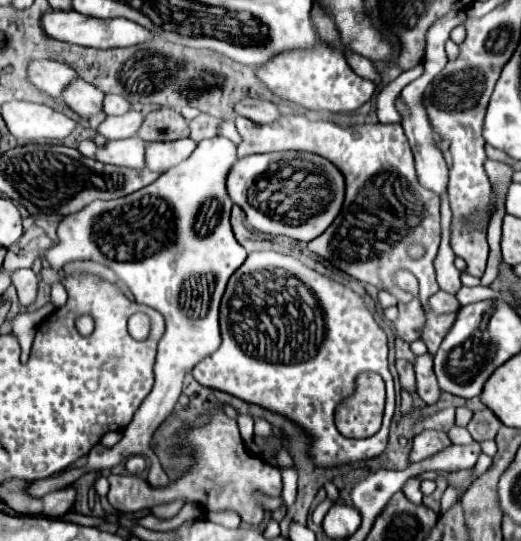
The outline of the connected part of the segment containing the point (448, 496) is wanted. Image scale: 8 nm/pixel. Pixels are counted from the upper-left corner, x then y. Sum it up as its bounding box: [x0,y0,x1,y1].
[441,487,459,515]

